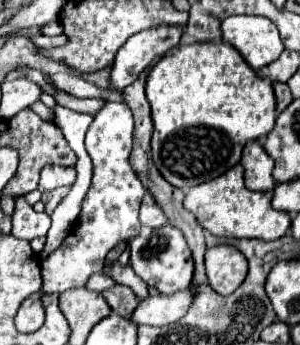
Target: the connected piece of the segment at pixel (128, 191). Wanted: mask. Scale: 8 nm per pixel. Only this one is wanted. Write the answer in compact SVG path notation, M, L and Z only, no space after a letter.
M105 103L105 107L93 117L93 123L85 135L85 147L93 161L93 181L73 231L63 245L51 253L51 259L41 265L45 293L63 293L65 289L85 285L91 273L99 273L103 269L103 257L119 241L131 239L141 231L139 205L147 189L129 163L131 137L133 115L125 103Z

